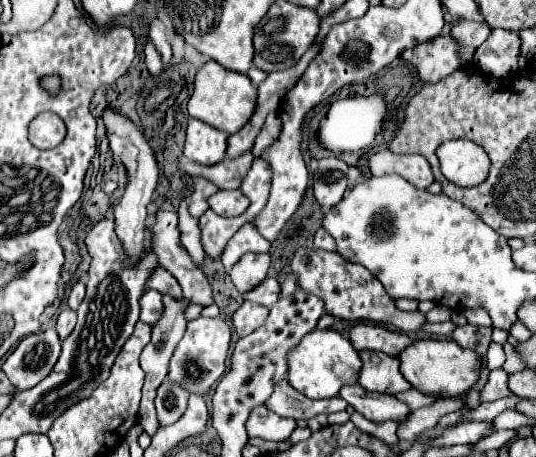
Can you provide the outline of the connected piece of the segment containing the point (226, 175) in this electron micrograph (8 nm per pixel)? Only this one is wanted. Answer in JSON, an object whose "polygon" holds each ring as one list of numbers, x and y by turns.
{"polygon":[[247,150,235,160,225,158,213,166,197,166,195,162,187,162,184,169,189,175,189,183,191,182,193,186,195,176,205,176,207,180,215,182,217,188,233,190,233,188,239,188,241,178,245,176,245,170,249,170,251,162,253,162,253,154,251,154,251,150]]}

